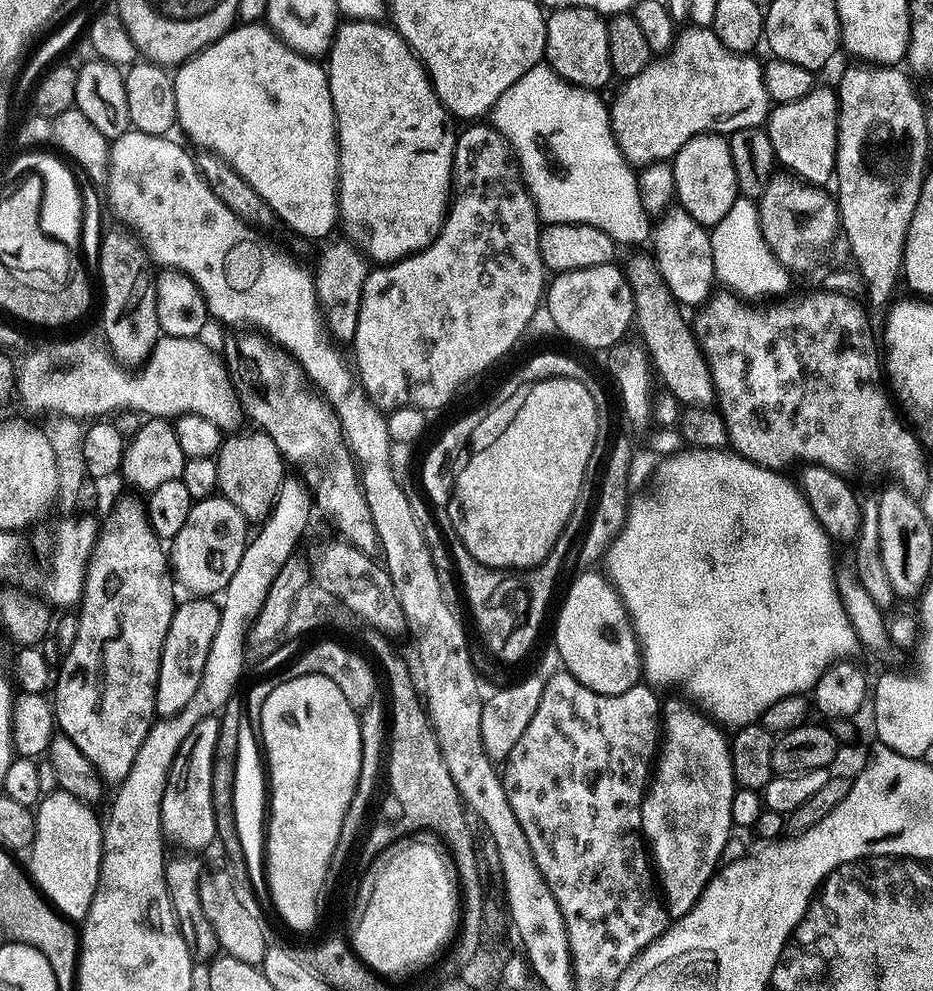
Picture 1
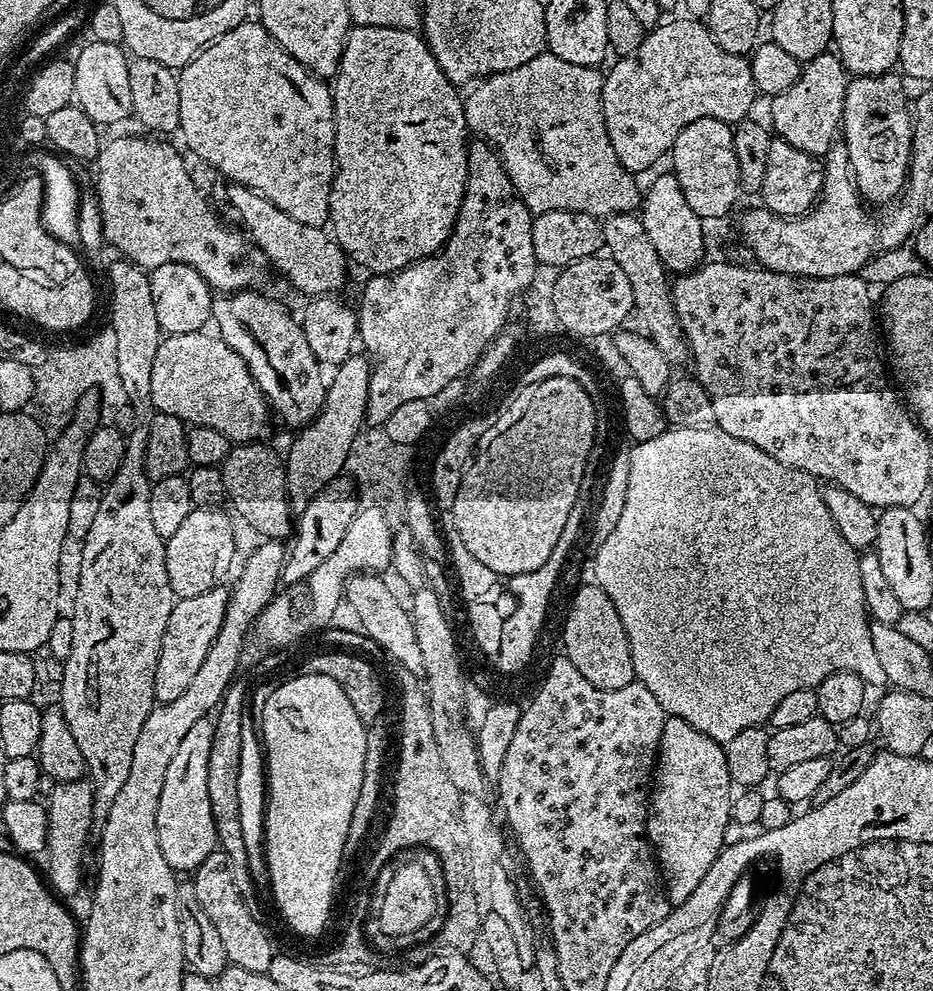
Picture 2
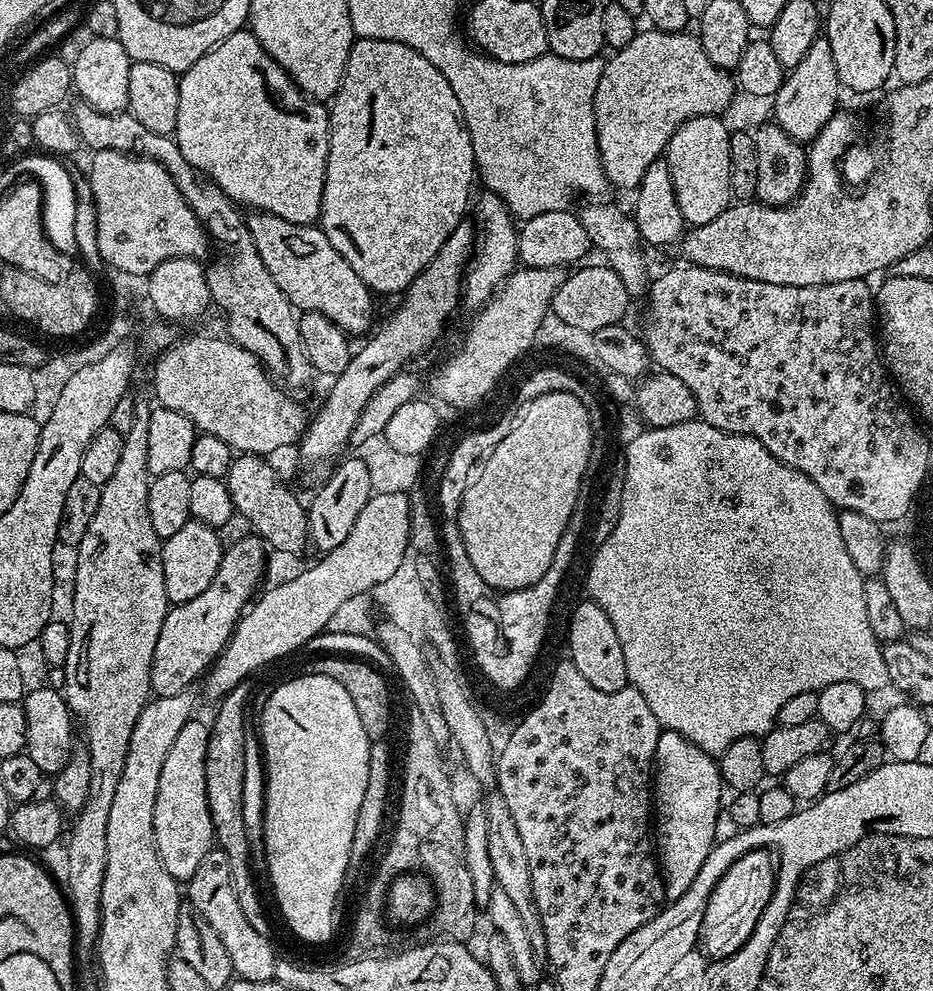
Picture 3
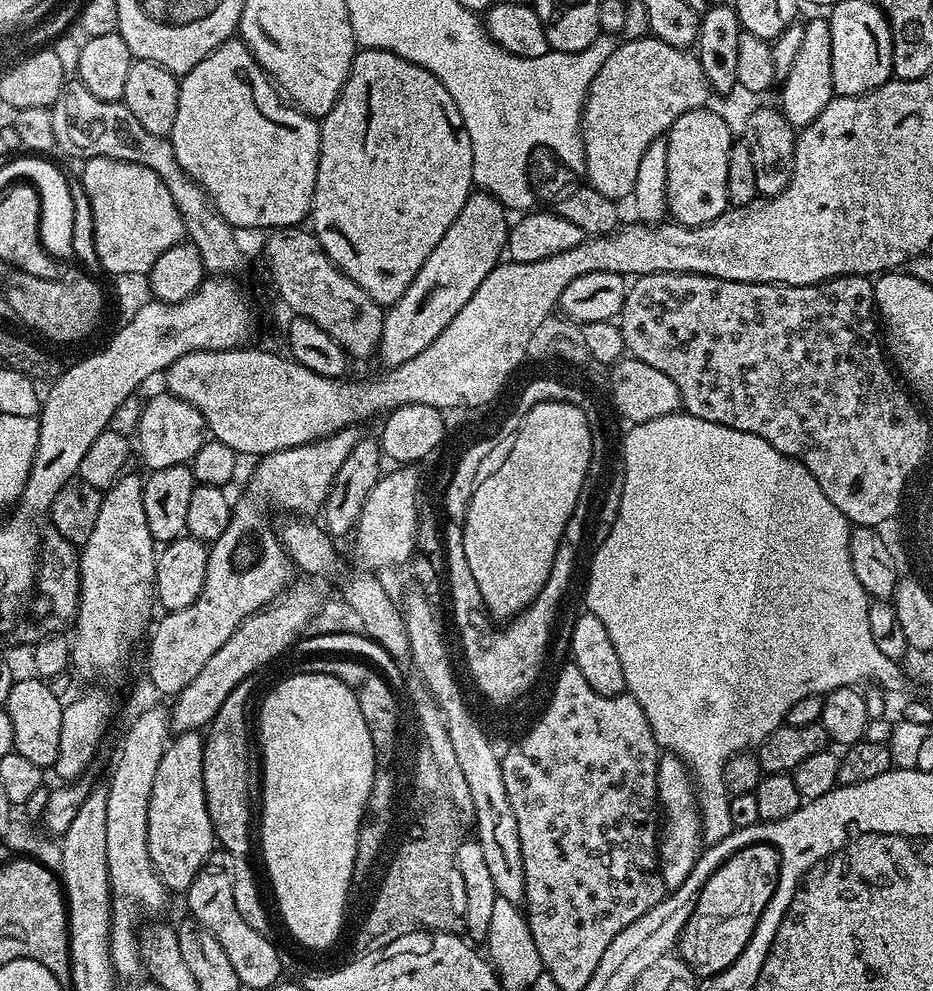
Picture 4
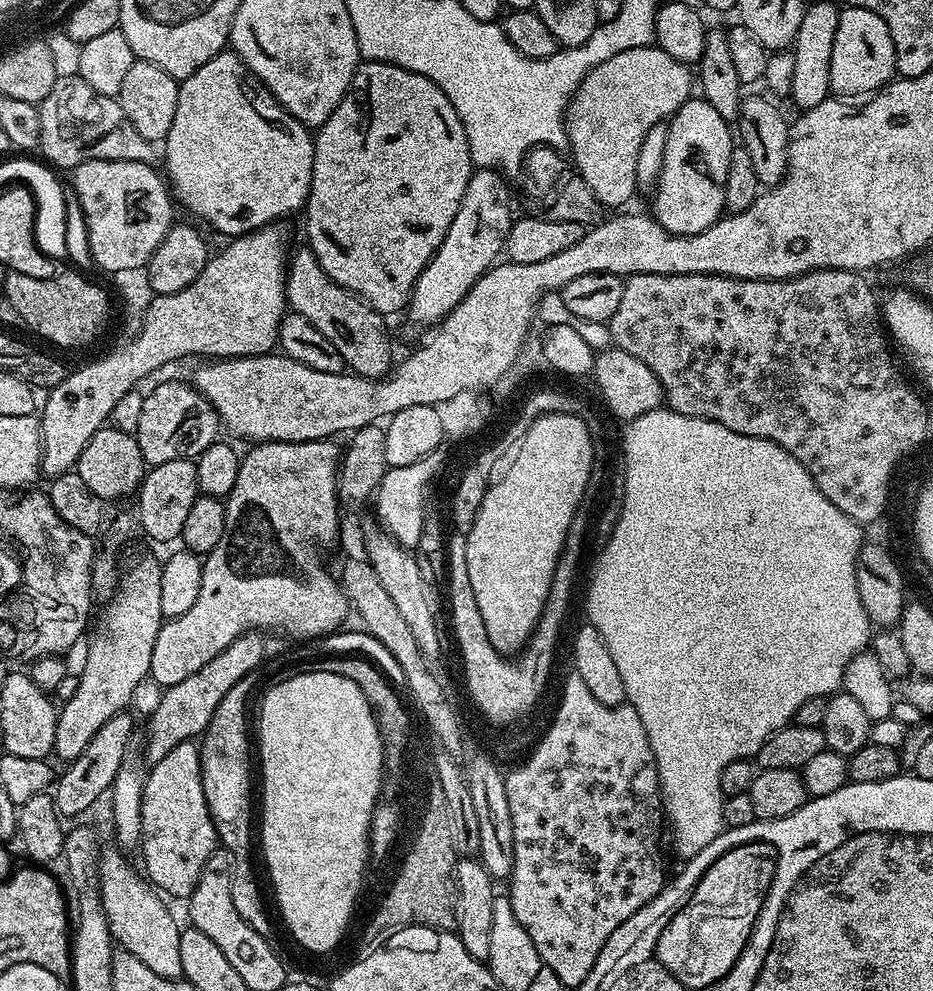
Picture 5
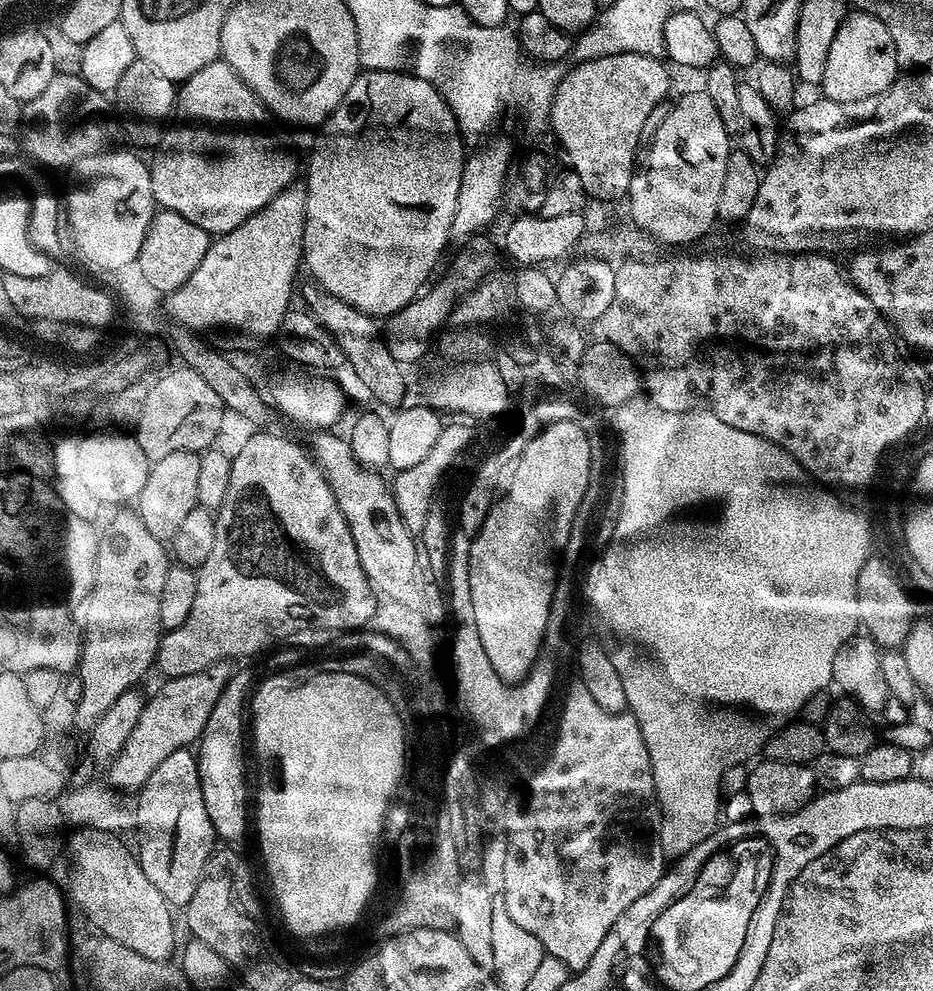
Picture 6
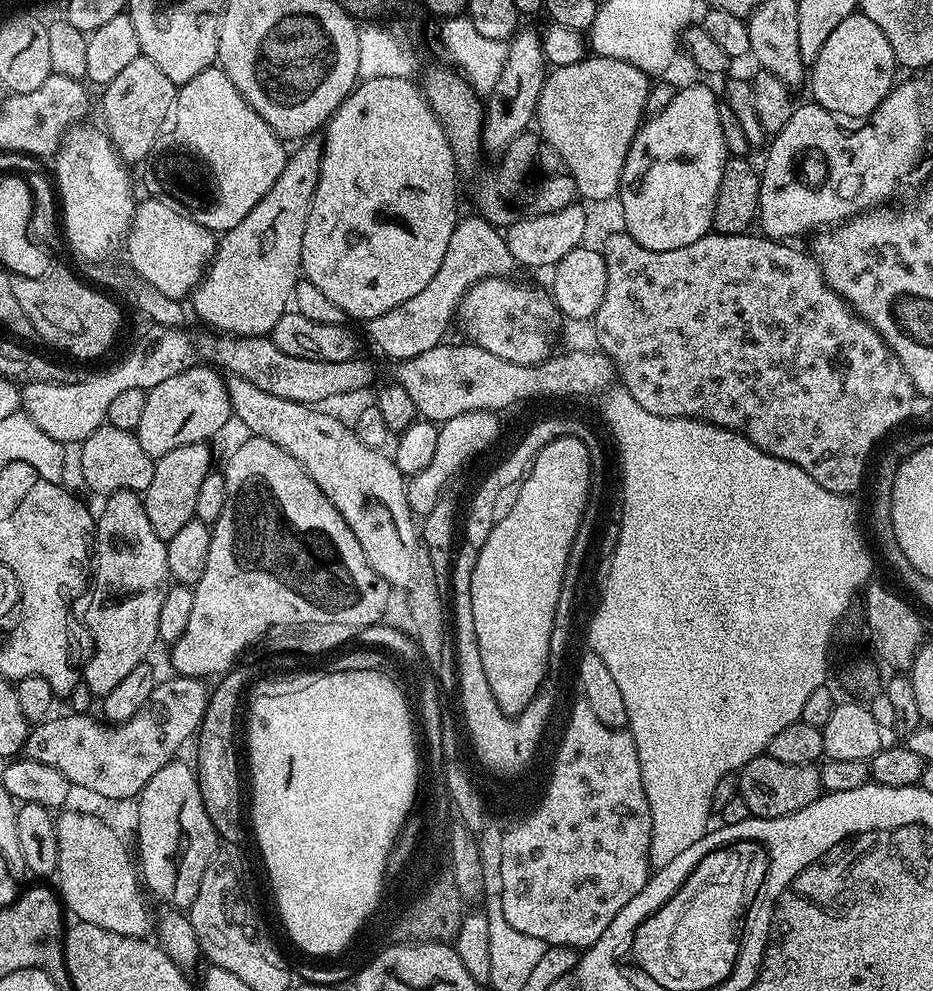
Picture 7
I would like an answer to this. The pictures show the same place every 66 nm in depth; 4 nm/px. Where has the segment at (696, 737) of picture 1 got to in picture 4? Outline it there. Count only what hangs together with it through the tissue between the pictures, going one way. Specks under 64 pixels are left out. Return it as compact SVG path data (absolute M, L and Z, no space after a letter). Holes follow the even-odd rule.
M661 755L656 771L656 794L662 809L662 827L658 832L658 855L660 873L665 889L675 890L686 882L694 862L698 862L702 851L700 835L700 810L696 803L696 786L692 783L692 773L677 756Z

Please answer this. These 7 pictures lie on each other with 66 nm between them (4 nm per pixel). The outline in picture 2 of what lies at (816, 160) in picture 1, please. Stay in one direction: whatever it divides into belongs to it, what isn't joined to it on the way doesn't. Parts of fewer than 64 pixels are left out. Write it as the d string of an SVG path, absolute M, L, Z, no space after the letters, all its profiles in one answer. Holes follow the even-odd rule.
M835 51L823 52L818 54L818 58L807 61L801 67L798 82L794 82L794 86L790 86L790 90L781 96L771 97L771 131L794 150L813 158L823 157L833 147L832 139L835 136L837 139L844 118L844 95L849 79L849 73L845 72L844 64Z

